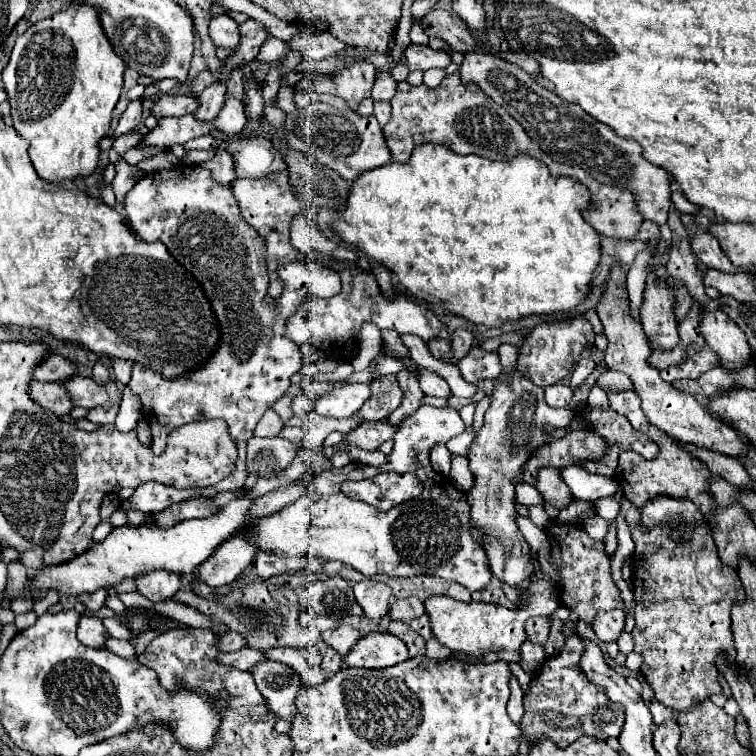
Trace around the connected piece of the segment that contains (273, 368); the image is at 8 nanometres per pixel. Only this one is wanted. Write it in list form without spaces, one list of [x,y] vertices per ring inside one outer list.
[[[164,169],[156,173],[146,173],[142,179],[136,181],[136,185],[126,193],[124,199],[124,211],[128,217],[128,223],[132,225],[134,233],[144,239],[144,241],[164,241],[168,251],[178,259],[182,267],[186,267],[202,285],[204,291],[208,293],[208,299],[212,301],[212,309],[216,309],[216,317],[220,321],[220,329],[224,329],[224,341],[220,343],[220,353],[204,365],[204,369],[198,369],[192,373],[192,377],[180,377],[176,381],[162,379],[158,373],[146,371],[142,365],[134,365],[132,369],[132,379],[128,383],[130,391],[140,397],[142,401],[142,411],[146,413],[144,417],[150,423],[152,429],[152,445],[150,449],[154,455],[162,455],[166,449],[166,439],[168,435],[190,423],[190,421],[204,421],[204,419],[224,419],[228,423],[228,431],[232,441],[238,445],[238,461],[236,469],[218,485],[214,487],[196,487],[196,489],[174,489],[155,481],[149,481],[140,485],[130,499],[120,503],[120,509],[126,513],[130,509],[142,511],[142,513],[156,513],[172,503],[180,503],[192,495],[216,495],[220,491],[232,491],[244,485],[246,479],[246,443],[252,437],[254,427],[262,419],[264,411],[276,403],[286,389],[290,387],[290,377],[302,367],[302,355],[298,347],[284,339],[284,321],[288,315],[296,313],[296,309],[308,299],[308,297],[320,297],[320,299],[330,299],[340,293],[340,275],[334,269],[328,269],[320,263],[314,261],[296,261],[288,263],[288,273],[284,273],[284,291],[278,303],[272,303],[266,295],[268,289],[268,279],[260,277],[260,271],[250,271],[250,263],[260,263],[260,241],[262,237],[258,235],[256,229],[252,229],[240,215],[238,203],[230,191],[228,185],[216,185],[210,179],[186,179],[182,169]]]

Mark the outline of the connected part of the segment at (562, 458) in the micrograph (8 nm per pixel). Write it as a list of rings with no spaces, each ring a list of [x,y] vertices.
[[[570,431],[566,437],[552,441],[552,445],[544,445],[544,449],[528,461],[528,469],[524,469],[522,479],[534,485],[542,467],[564,469],[586,461],[600,461],[610,447],[612,443],[594,431]]]

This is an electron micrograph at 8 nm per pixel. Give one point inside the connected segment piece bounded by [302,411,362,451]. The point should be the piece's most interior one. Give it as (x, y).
(317, 427)

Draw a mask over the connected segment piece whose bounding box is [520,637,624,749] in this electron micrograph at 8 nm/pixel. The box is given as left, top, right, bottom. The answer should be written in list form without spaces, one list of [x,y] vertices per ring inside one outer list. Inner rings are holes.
[[[570,637],[574,643],[566,643],[562,653],[548,659],[552,665],[544,665],[536,677],[530,681],[530,689],[524,693],[524,715],[520,721],[520,729],[526,735],[528,745],[536,745],[542,737],[554,741],[560,749],[566,749],[582,735],[592,735],[600,741],[608,737],[618,737],[624,723],[624,709],[620,705],[608,701],[602,689],[588,683],[578,661],[582,653],[580,637]],[[568,647],[574,647],[574,655],[570,655]]]

